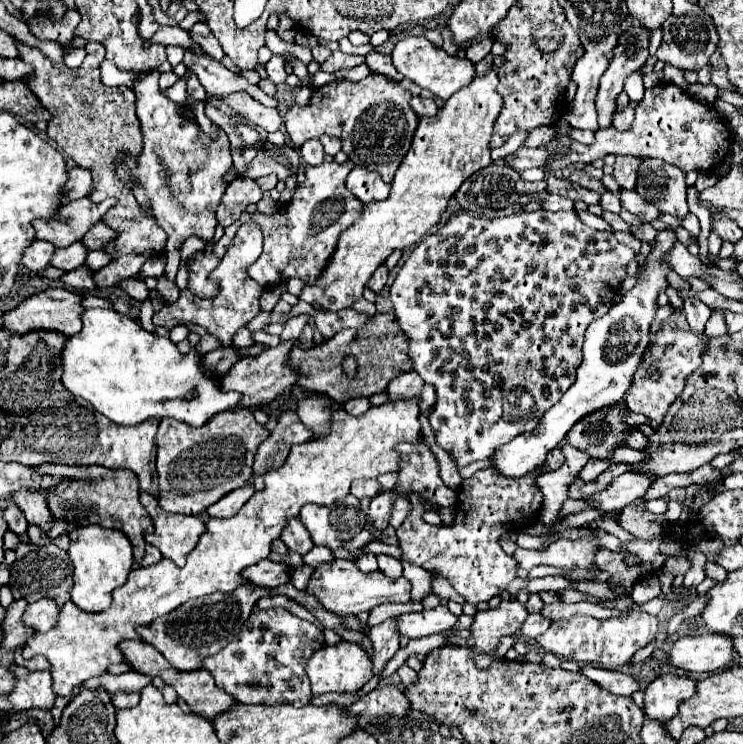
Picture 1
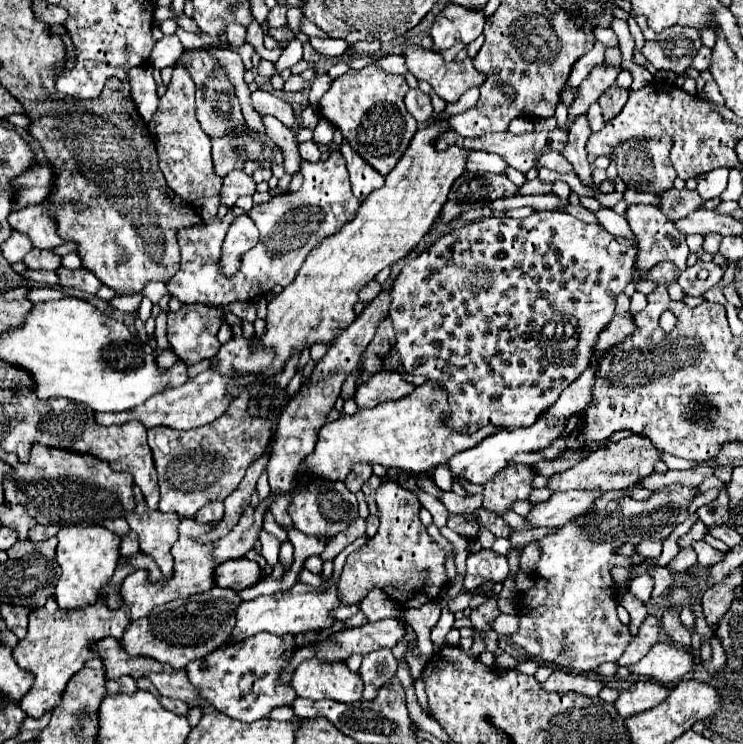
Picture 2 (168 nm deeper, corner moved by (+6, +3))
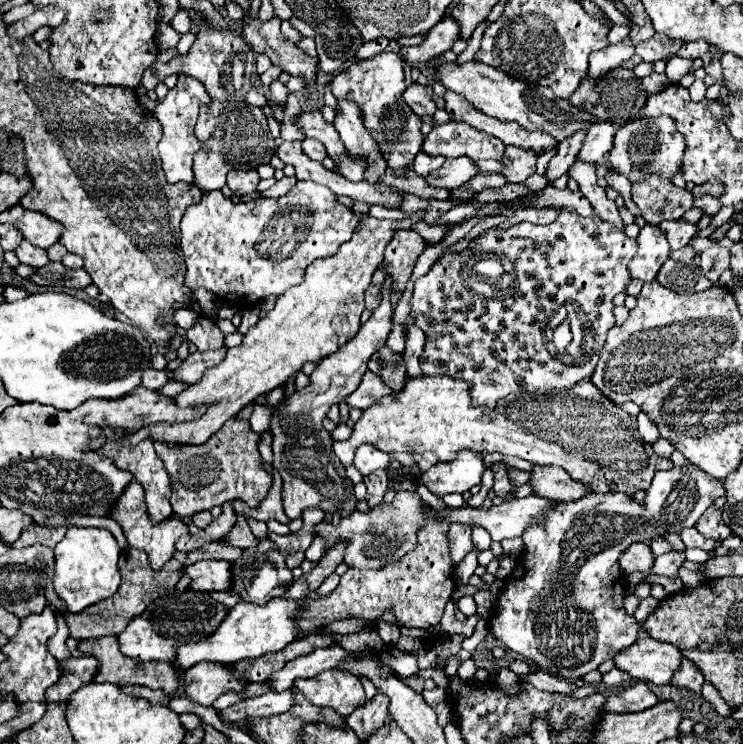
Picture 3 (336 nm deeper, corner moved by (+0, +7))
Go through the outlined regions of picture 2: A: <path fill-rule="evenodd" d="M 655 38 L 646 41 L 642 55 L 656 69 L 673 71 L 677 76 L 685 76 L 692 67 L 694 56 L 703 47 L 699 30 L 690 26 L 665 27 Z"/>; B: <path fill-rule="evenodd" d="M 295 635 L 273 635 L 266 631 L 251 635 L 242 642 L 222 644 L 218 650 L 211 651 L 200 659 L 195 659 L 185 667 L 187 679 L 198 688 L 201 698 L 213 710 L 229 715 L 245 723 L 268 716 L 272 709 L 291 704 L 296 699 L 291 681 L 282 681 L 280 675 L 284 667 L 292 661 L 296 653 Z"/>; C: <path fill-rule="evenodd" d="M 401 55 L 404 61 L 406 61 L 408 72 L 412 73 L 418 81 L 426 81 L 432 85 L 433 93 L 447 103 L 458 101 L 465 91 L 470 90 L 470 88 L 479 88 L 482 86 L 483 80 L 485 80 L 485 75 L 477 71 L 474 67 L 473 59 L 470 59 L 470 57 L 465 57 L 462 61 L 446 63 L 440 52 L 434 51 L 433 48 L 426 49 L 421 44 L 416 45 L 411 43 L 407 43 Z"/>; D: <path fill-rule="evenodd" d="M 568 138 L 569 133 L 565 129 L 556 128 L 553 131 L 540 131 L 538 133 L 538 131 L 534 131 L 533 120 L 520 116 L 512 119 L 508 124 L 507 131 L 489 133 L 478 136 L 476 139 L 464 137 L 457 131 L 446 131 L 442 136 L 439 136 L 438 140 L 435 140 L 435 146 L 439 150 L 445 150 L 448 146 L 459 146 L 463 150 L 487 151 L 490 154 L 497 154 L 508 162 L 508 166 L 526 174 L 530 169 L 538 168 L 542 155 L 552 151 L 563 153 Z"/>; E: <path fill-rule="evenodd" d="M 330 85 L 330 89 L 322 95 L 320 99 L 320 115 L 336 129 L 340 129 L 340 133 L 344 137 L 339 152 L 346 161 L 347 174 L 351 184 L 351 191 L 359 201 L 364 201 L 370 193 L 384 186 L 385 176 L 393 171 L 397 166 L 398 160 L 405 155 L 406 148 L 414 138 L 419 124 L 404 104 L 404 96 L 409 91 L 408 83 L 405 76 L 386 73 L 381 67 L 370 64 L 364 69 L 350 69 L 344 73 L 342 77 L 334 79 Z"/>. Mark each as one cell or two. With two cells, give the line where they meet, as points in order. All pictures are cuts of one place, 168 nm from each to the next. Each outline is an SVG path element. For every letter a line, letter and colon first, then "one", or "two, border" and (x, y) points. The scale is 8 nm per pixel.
A: one
B: one
C: one
D: two, border (507, 131), (516, 134), (533, 131)
E: two, border (344, 140), (364, 159), (384, 176)

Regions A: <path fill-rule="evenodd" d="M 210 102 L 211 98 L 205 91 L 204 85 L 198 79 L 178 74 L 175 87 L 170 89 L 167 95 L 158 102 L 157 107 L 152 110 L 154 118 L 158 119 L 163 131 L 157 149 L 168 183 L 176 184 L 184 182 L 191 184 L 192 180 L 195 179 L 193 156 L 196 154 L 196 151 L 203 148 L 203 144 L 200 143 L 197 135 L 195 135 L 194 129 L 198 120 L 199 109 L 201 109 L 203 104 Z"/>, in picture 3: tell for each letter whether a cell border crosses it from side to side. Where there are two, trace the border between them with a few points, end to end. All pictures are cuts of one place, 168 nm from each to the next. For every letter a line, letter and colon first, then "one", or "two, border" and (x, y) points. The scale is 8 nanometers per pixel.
A: one

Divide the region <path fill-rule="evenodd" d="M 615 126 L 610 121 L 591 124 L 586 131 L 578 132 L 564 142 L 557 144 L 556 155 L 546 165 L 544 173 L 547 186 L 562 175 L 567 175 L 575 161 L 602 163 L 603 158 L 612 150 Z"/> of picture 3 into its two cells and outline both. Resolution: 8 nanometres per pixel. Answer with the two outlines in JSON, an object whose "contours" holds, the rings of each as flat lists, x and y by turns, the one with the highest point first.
{"contours":[[[610,121,591,124,586,130,584,144,576,156,576,161,602,163,603,158,612,150,615,126]],[[586,131,578,132,568,140,557,144,556,155,547,163,546,172,544,173,545,179,547,179,547,186,552,186,552,183,560,176,567,175,584,144,585,134]]]}

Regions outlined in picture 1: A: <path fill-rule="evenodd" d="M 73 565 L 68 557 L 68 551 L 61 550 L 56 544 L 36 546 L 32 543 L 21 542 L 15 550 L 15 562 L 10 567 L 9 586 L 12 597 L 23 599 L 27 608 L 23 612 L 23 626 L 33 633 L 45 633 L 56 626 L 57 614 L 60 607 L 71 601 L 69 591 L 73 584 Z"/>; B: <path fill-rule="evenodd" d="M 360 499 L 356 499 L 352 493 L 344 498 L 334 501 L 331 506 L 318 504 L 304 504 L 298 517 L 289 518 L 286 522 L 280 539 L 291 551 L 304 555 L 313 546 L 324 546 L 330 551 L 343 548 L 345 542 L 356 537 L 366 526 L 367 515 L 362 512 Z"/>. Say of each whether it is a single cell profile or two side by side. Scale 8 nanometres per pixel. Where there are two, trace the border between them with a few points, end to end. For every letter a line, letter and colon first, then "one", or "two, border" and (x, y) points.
A: two, border (27, 603), (43, 597), (49, 597), (59, 607)
B: two, border (296, 517), (306, 530), (315, 544)

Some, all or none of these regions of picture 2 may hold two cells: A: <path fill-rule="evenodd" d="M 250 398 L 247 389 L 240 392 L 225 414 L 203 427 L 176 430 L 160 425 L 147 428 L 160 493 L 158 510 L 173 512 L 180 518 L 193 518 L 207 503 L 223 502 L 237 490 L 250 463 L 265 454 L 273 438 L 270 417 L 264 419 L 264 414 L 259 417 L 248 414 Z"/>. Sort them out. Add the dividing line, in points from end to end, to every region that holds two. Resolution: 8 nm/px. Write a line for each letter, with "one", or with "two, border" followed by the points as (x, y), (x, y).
A: one

